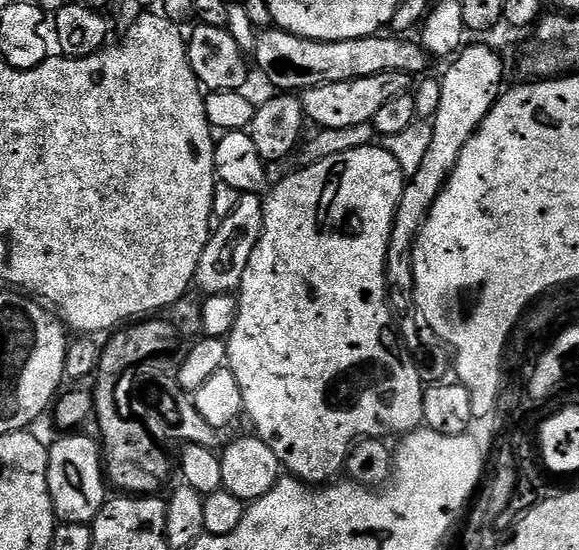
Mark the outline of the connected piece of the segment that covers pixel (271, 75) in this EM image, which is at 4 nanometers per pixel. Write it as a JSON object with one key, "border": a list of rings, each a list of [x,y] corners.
{"border":[[[265,29],[258,34],[257,47],[251,55],[255,60],[256,70],[258,67],[262,77],[271,86],[277,87],[273,89],[281,93],[300,93],[324,83],[346,83],[363,77],[375,77],[379,73],[420,76],[422,74],[420,71],[427,62],[425,50],[422,49],[420,42],[413,40],[412,43],[409,37],[384,39],[385,37],[384,34],[378,33],[358,39],[324,43],[318,39],[304,39],[293,35],[290,31]]]}

